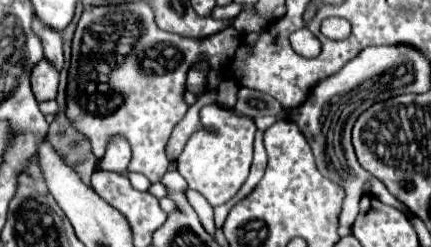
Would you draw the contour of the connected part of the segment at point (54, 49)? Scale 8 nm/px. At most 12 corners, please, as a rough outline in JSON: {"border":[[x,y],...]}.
{"border":[[33,20],[33,32],[41,38],[45,58],[63,68],[61,34]]}

